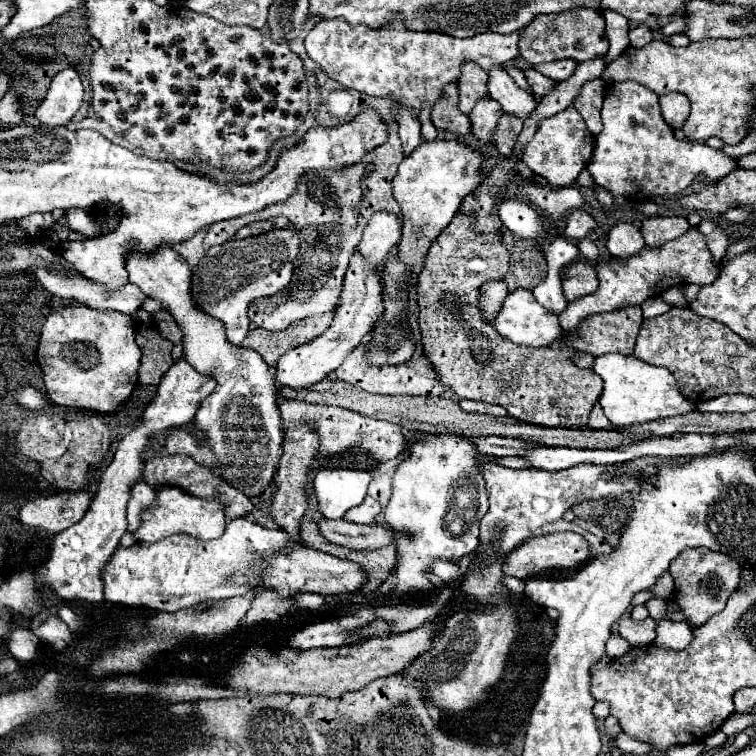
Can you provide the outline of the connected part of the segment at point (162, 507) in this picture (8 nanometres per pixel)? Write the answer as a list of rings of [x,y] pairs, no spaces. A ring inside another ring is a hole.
[[[163,486],[155,490],[155,510],[147,510],[147,514],[143,514],[143,526],[139,526],[139,530],[135,532],[135,538],[139,542],[151,544],[173,534],[187,534],[197,538],[199,542],[209,542],[223,534],[225,524],[227,524],[225,506],[219,498],[205,500],[205,498],[187,494],[177,486]]]

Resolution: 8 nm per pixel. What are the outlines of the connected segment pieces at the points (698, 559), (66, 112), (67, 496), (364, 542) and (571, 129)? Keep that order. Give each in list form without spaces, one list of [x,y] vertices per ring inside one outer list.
[[[691,548],[683,550],[675,562],[671,562],[669,568],[673,580],[675,580],[675,600],[681,606],[681,610],[687,616],[689,626],[701,626],[707,622],[713,614],[721,612],[731,592],[739,586],[741,580],[741,562],[733,560],[731,556],[703,550],[703,548]]]
[[[68,67],[59,72],[51,82],[51,88],[37,108],[35,116],[47,126],[65,126],[79,110],[83,100],[83,86],[77,71]]]
[[[59,492],[51,496],[39,496],[21,508],[19,520],[25,526],[59,534],[83,518],[89,502],[91,494],[87,492]]]
[[[317,520],[319,534],[323,534],[331,544],[345,546],[351,550],[377,550],[395,544],[395,532],[381,524],[355,524],[347,520]]]
[[[569,106],[567,110],[559,112],[559,114],[553,114],[551,118],[543,118],[541,124],[537,124],[537,132],[533,134],[533,138],[523,146],[523,154],[521,154],[521,160],[539,176],[543,176],[549,184],[553,186],[573,186],[579,172],[589,164],[591,160],[591,154],[593,154],[593,136],[591,132],[587,130],[587,124],[585,120],[581,118],[581,114]]]

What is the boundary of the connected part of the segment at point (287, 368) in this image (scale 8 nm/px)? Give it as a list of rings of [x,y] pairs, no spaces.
[[[355,252],[349,260],[345,286],[331,326],[319,338],[281,356],[277,364],[277,384],[289,386],[293,390],[301,390],[327,378],[329,372],[341,366],[341,362],[361,342],[361,338],[373,330],[375,320],[381,316],[383,316],[383,280],[379,266],[367,266],[367,262],[363,262],[363,256]]]

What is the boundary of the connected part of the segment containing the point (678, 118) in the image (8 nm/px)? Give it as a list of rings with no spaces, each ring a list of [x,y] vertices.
[[[665,94],[665,96],[661,96],[661,114],[673,130],[679,130],[689,116],[687,96],[685,94]]]

